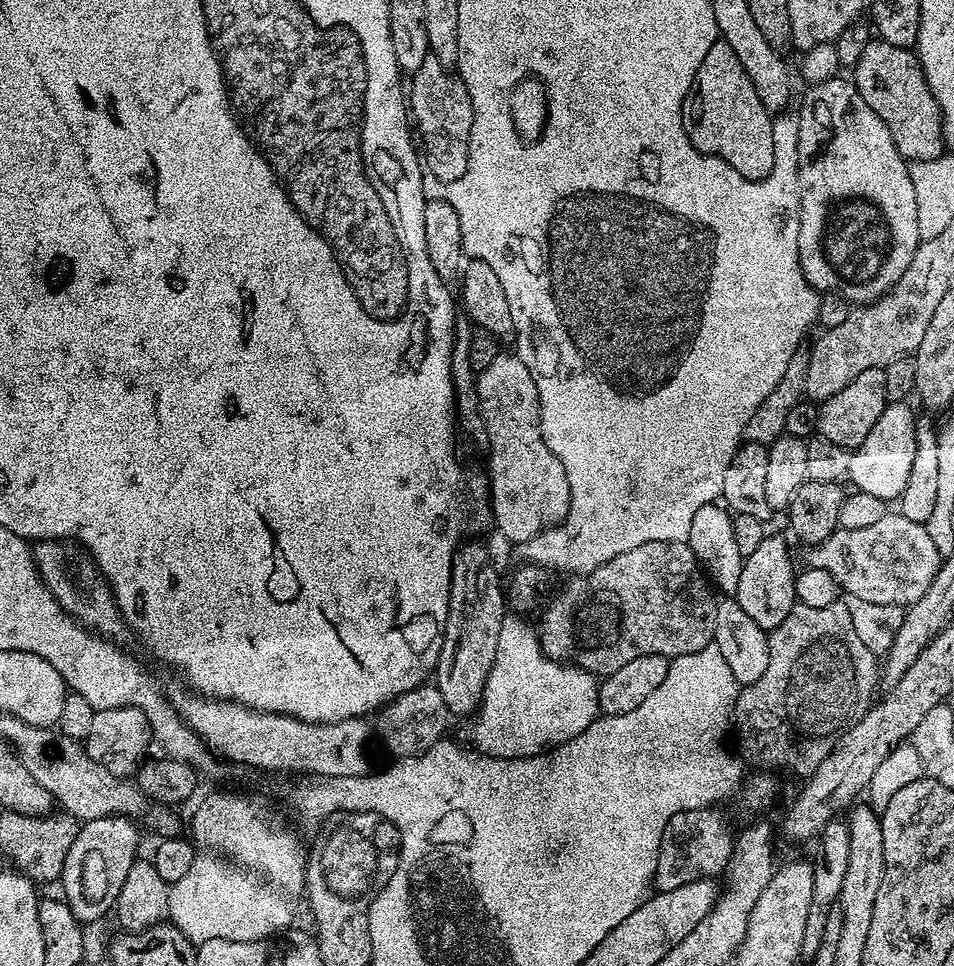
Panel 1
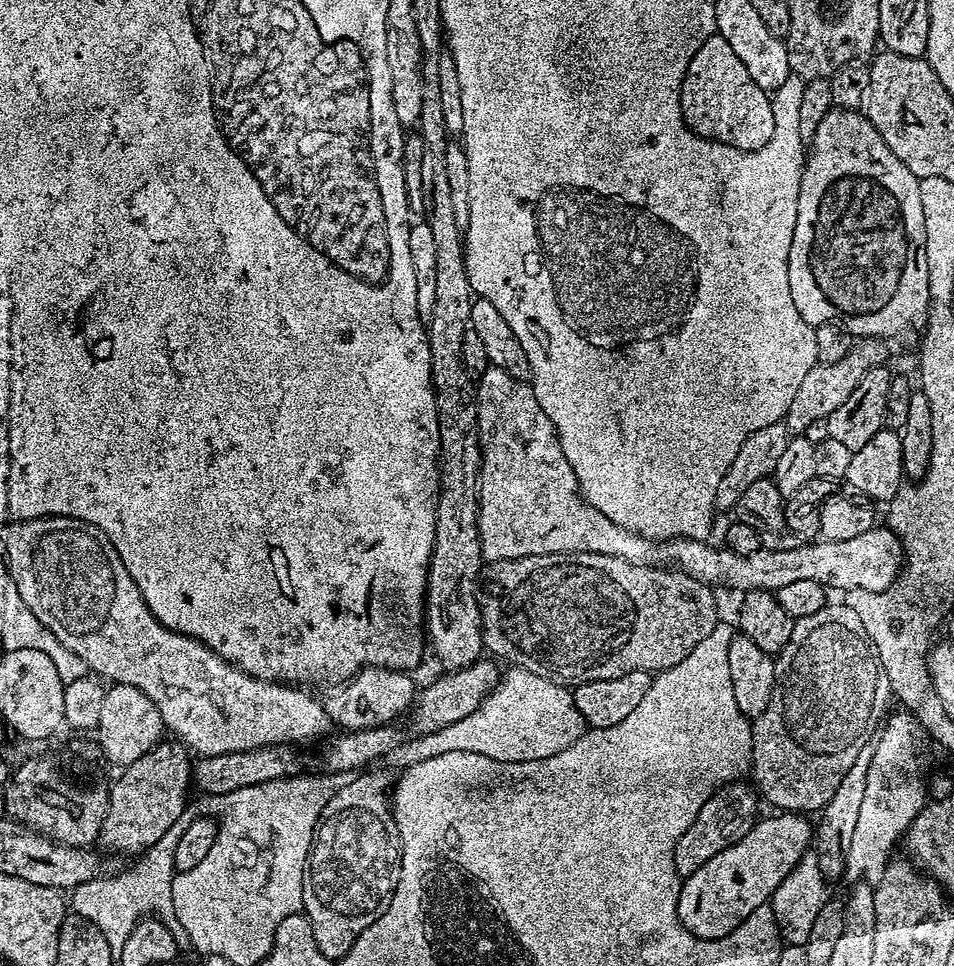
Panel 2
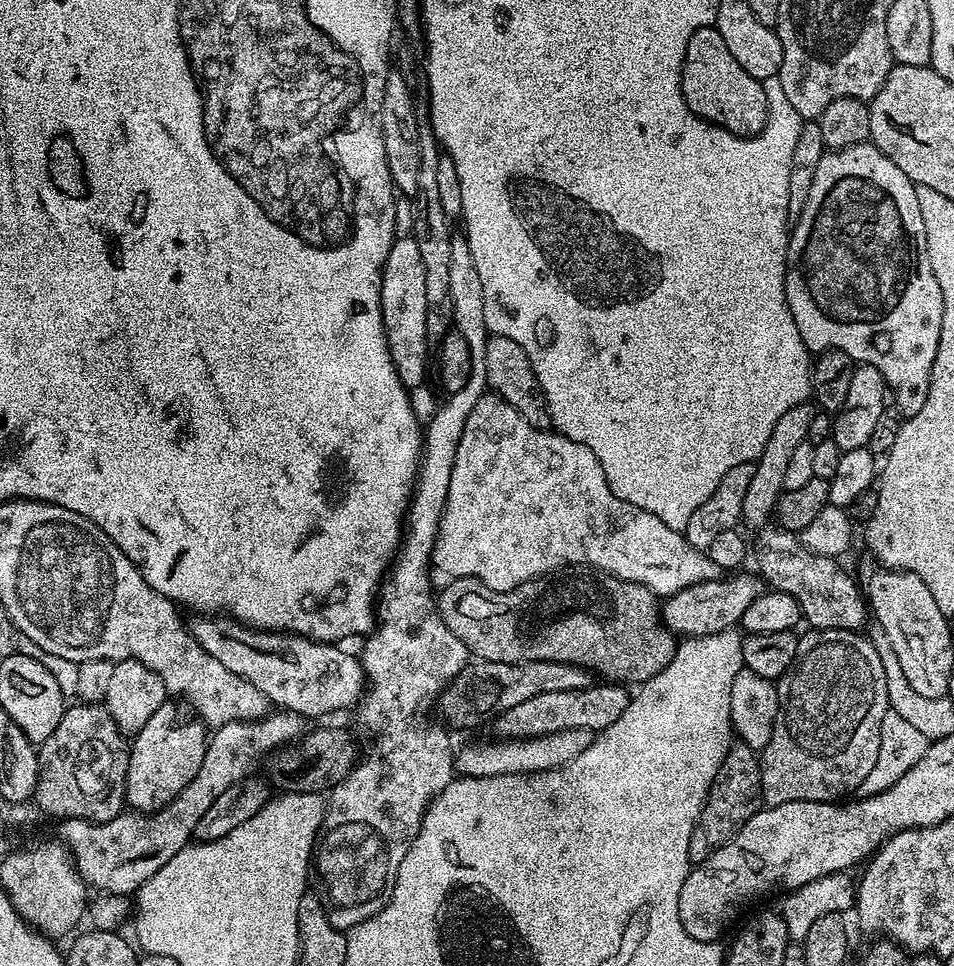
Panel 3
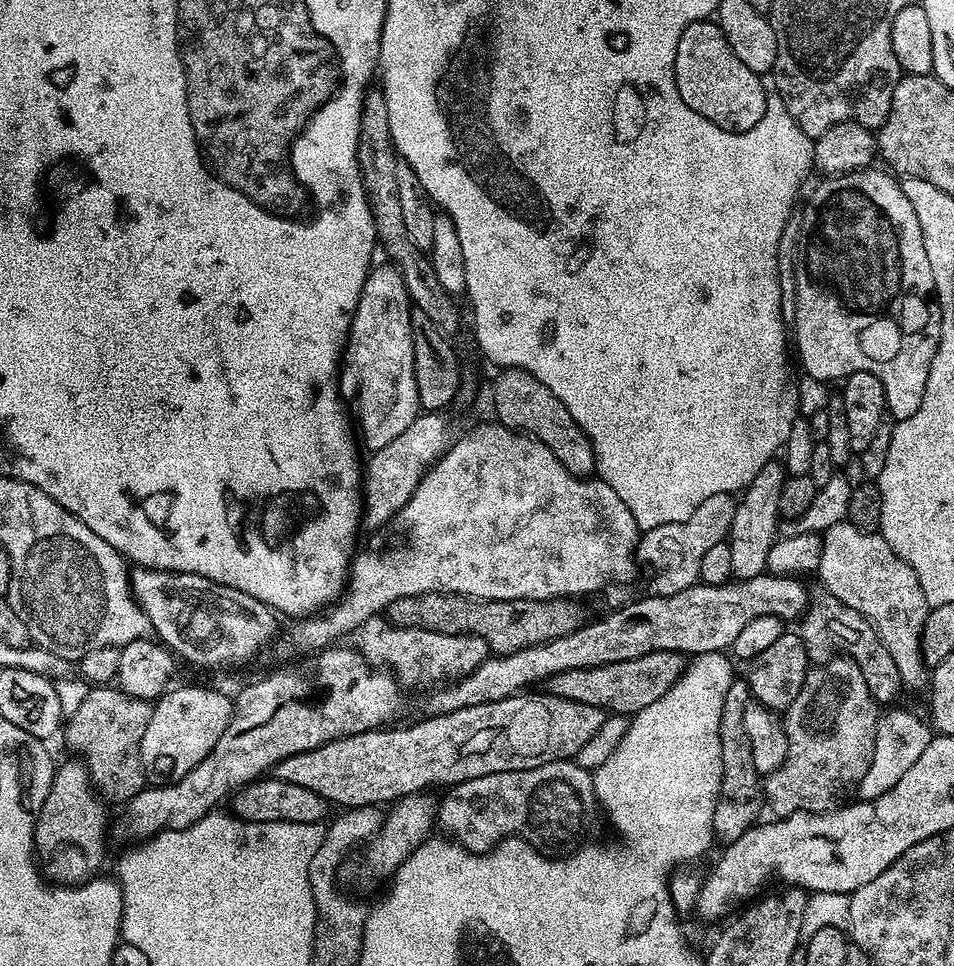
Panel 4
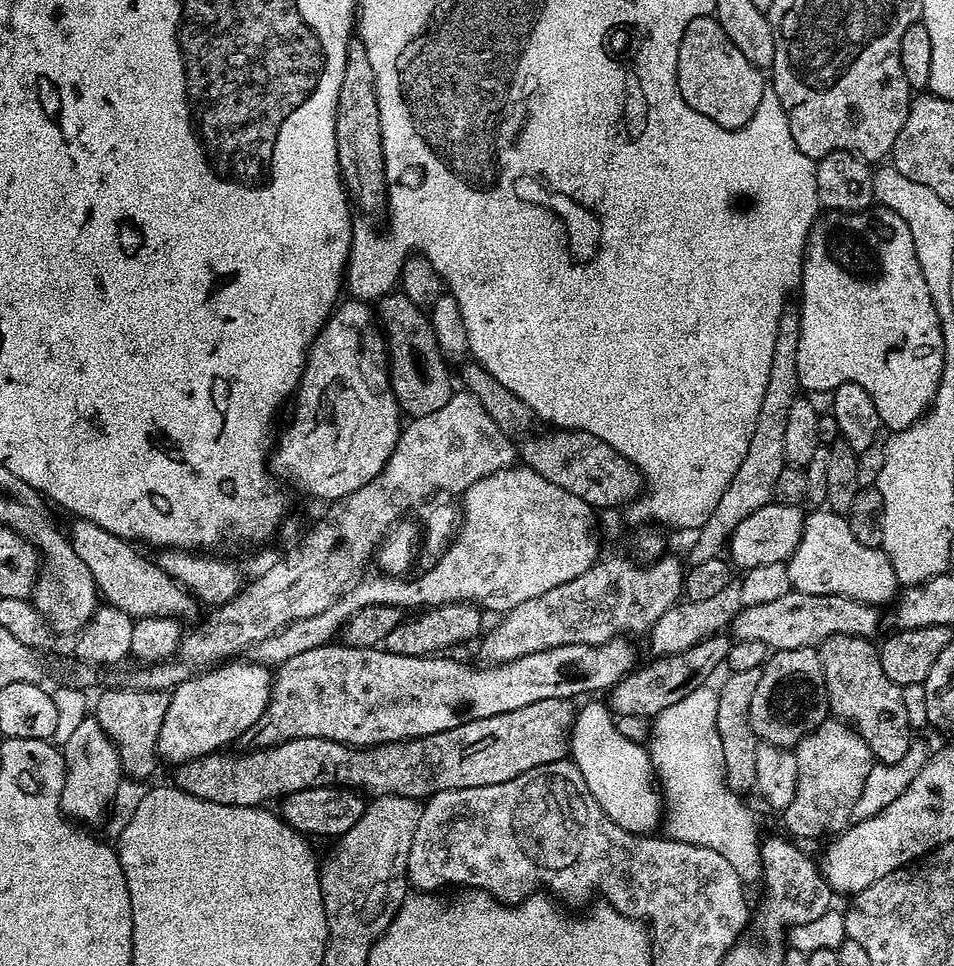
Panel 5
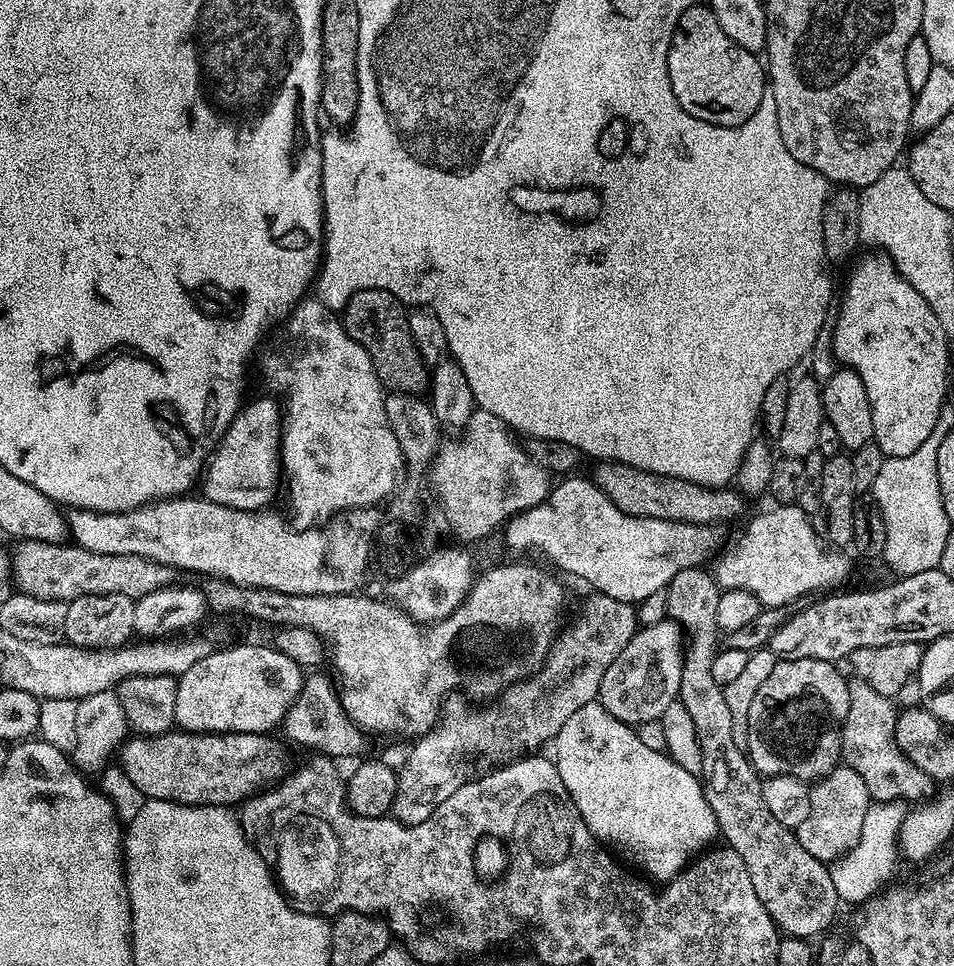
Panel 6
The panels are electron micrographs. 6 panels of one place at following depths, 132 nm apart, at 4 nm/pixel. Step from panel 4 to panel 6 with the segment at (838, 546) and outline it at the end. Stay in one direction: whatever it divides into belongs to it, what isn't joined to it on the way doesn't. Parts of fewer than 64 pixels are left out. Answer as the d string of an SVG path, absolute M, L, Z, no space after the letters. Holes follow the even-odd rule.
M799 503L776 504L772 506L769 512L764 512L761 516L754 517L745 526L744 533L728 549L725 547L715 557L715 560L717 559L716 565L711 566L710 572L715 577L716 583L720 585L721 589L737 588L738 590L746 590L750 594L754 594L754 598L758 598L761 606L777 608L783 604L796 602L799 596L808 596L811 592L820 594L825 590L832 590L840 586L835 586L835 584L842 583L851 574L851 562L840 553L843 551L829 550L826 547L818 528L818 533L816 533L815 526L808 521L807 514L800 507Z

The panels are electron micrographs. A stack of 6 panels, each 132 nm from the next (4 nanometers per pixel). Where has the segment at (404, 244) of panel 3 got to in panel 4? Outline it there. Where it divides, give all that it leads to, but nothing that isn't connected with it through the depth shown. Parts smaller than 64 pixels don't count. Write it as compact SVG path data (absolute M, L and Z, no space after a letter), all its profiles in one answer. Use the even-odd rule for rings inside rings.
M377 263L369 271L362 286L338 373L341 393L345 397L356 396L356 416L360 419L358 436L369 453L394 442L394 438L398 438L398 434L402 434L402 430L406 430L422 412L418 382L414 378L414 309L402 274L395 264L383 263Z

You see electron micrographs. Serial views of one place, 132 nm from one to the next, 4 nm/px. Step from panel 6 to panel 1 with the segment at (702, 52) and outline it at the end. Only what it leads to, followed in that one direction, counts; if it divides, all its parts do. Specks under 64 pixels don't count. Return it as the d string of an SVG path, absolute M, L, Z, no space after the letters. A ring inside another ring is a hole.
M723 38L713 39L684 100L684 129L693 146L702 154L722 158L747 180L765 180L774 170L773 119L773 113L762 106L738 54Z

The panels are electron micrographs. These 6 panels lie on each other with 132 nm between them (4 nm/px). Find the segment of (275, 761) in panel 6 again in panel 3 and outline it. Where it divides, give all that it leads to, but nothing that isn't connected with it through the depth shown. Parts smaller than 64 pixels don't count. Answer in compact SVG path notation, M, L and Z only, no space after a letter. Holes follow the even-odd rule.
M596 682L586 690L560 690L558 694L538 694L514 710L506 710L496 717L494 727L504 738L531 738L551 736L553 732L563 732L570 728L583 728L589 734L599 734L606 726L614 726L626 710L630 692L619 682Z

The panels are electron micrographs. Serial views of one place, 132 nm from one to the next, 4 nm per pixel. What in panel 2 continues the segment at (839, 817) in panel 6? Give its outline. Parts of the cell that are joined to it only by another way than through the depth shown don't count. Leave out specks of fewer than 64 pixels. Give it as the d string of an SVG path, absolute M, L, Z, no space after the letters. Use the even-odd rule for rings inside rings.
M843 602L825 603L818 614L799 617L792 625L790 642L786 642L786 646L775 657L775 662L776 685L770 706L766 706L766 710L762 710L762 714L755 717L751 725L750 776L753 776L751 779L755 791L762 797L763 803L765 800L773 804L776 807L773 809L816 814L833 797L842 778L854 765L859 751L864 744L869 743L874 729L885 719L884 707L890 701L888 679L866 634L866 626L862 626L858 614L854 614L854 610L850 610Z

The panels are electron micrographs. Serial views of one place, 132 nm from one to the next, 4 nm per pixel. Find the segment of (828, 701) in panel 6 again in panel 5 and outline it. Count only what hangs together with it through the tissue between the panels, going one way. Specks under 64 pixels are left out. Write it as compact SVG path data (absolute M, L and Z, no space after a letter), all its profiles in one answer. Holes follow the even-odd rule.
M816 648L776 650L760 668L758 687L750 698L750 726L757 741L795 749L800 739L816 728L817 721L804 720L826 700L820 653Z

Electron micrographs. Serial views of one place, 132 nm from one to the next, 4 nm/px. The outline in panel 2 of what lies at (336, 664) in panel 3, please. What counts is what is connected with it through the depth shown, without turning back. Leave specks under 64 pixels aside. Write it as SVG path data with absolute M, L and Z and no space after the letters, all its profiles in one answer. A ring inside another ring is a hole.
M370 667L363 668L348 681L329 689L322 703L329 721L343 731L356 732L358 729L377 728L392 724L398 716L403 717L415 700L417 684L409 673L399 669Z

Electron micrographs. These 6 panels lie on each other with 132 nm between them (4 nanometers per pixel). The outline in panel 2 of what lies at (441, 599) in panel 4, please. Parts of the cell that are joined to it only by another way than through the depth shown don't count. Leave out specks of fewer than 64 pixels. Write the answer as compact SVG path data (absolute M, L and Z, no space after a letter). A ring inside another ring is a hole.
M559 552L558 554L534 554L517 560L494 560L483 569L482 595L480 596L480 617L484 623L484 646L493 657L501 661L512 660L519 667L530 670L530 674L538 674L538 678L546 678L555 684L575 686L586 682L602 682L610 678L622 678L622 674L631 672L646 672L659 674L678 666L682 658L716 629L716 596L713 585L704 584L698 578L681 572L672 566L657 566L655 564L635 564L622 558L614 558L606 554L593 552Z

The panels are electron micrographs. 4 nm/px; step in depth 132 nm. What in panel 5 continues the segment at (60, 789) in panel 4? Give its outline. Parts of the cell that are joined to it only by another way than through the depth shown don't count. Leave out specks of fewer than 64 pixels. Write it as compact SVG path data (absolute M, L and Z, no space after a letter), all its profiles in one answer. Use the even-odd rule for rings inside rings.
M94 718L83 720L73 731L71 738L66 738L62 746L64 757L64 785L60 795L60 808L69 820L81 826L93 826L104 820L116 791L120 788L120 752L116 744L102 730Z

